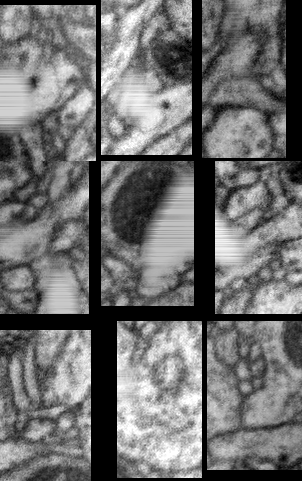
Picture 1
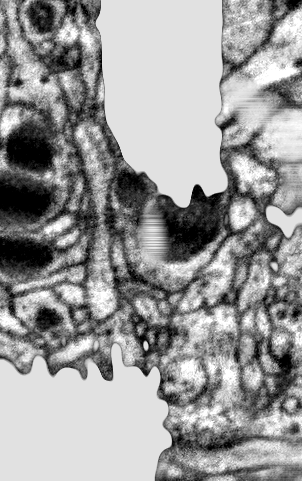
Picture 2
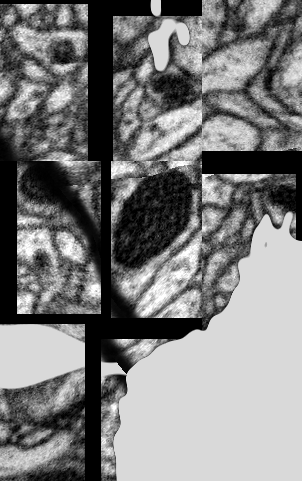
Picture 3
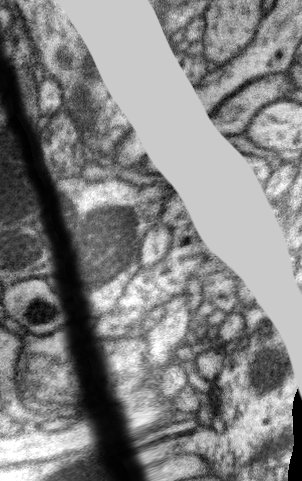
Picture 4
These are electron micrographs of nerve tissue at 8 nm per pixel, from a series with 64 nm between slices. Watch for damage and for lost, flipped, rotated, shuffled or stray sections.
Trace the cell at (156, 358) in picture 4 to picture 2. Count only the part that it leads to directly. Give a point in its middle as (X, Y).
(252, 294)

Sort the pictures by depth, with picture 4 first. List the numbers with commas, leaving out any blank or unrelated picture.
4, 2, 3, 1

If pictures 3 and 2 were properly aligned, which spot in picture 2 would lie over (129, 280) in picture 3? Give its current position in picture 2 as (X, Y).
(170, 271)

